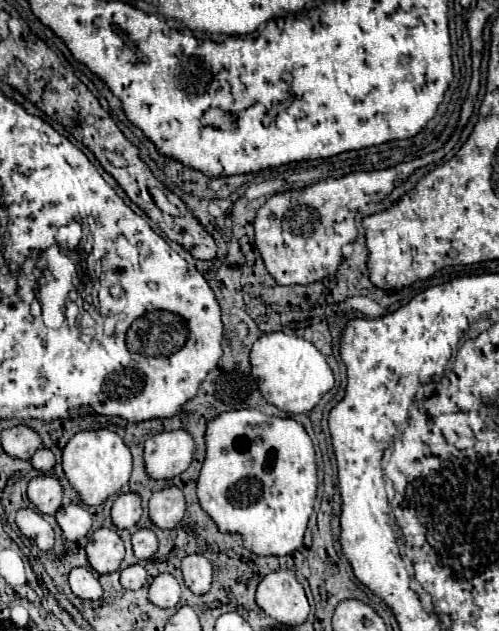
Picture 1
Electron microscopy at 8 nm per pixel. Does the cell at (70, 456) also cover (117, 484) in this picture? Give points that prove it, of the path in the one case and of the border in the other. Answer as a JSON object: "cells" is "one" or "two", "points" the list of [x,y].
{"cells":"one","points":[[94,470]]}

